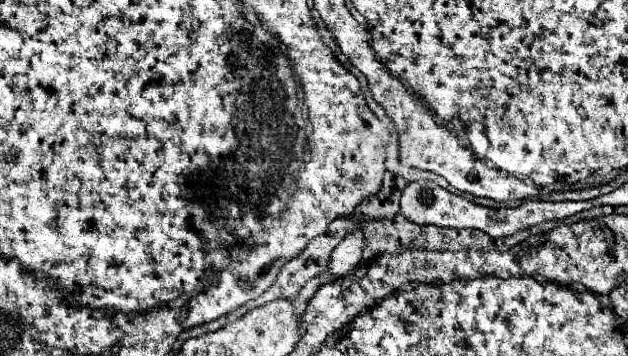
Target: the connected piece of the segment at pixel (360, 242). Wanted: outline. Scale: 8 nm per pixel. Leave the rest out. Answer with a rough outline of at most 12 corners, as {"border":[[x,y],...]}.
{"border":[[350,232],[332,252],[328,274],[344,276],[362,262],[364,236]]}

